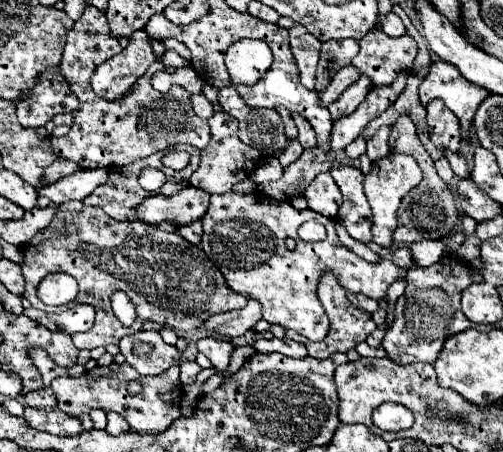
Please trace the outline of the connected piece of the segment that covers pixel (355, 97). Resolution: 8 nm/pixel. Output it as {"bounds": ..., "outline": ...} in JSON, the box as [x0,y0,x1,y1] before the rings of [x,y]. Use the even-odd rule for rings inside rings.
{"bounds":[328,77,370,121],"outline":[[[360,77],[354,85],[350,85],[332,105],[328,105],[332,113],[332,121],[338,121],[354,113],[354,109],[364,101],[368,91],[370,91],[370,81],[366,81],[366,77]]]}

